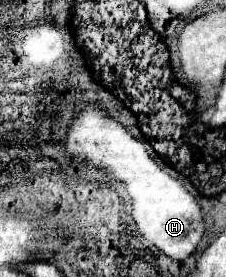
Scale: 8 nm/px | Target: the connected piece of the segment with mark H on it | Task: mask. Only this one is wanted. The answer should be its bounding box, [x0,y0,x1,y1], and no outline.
[65,105,205,261]

